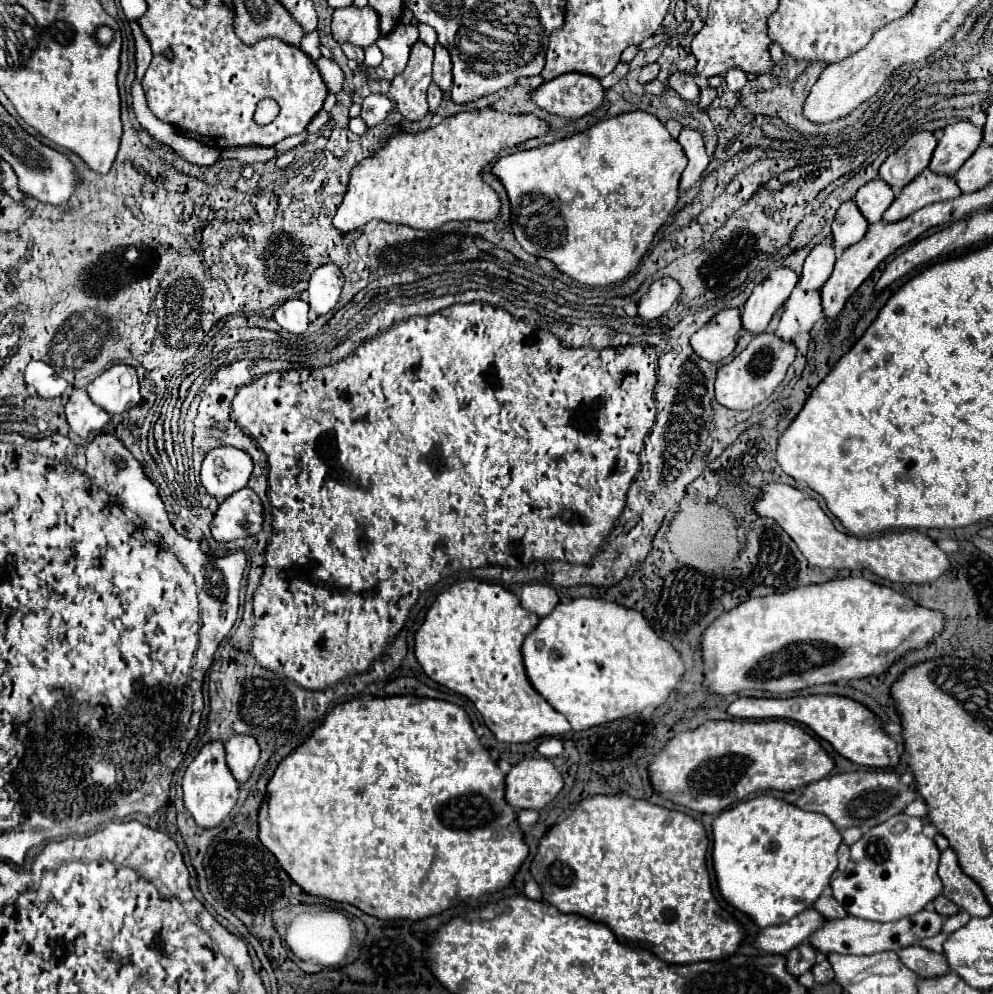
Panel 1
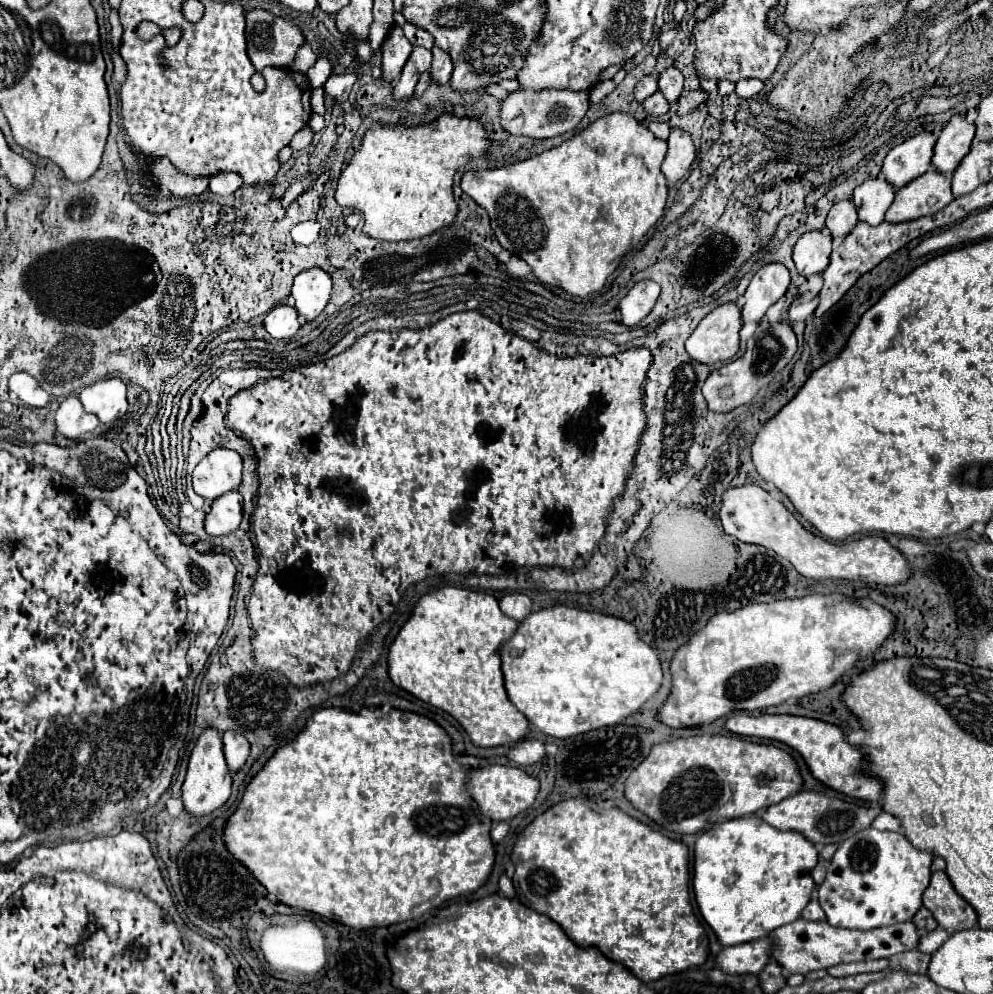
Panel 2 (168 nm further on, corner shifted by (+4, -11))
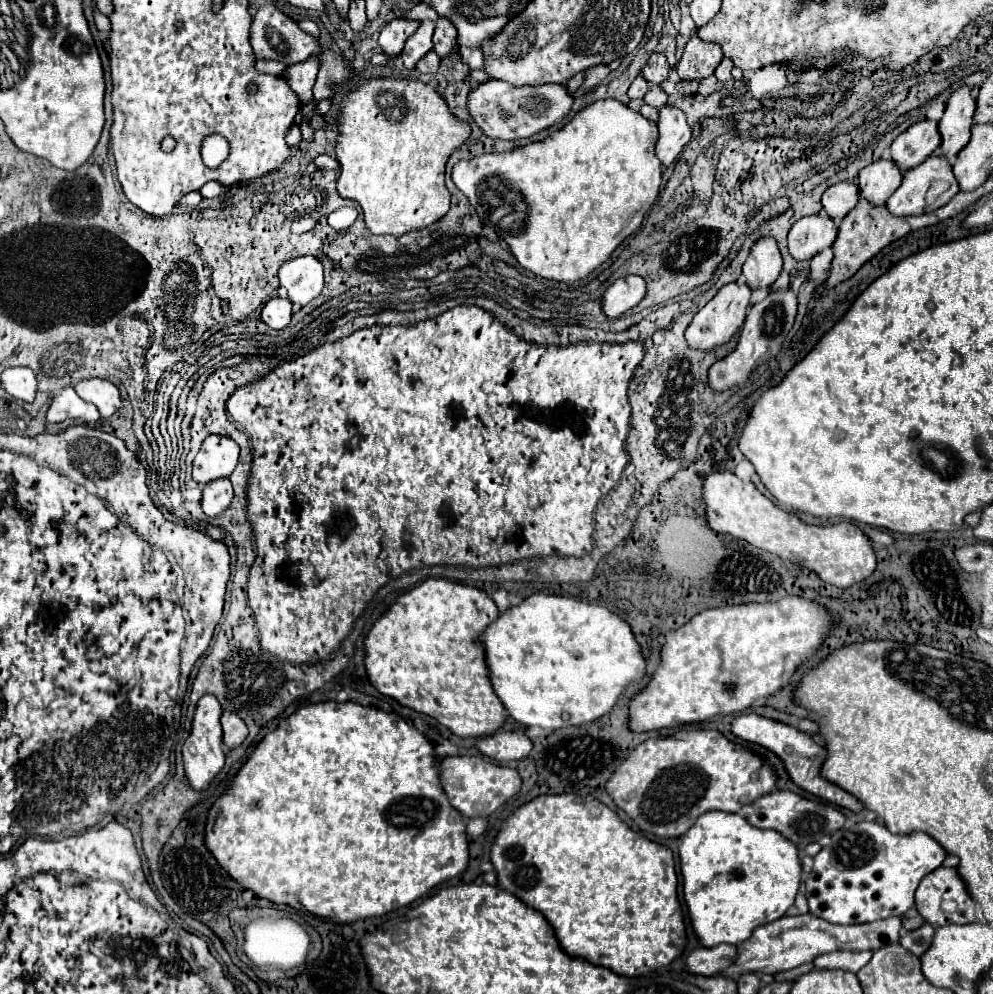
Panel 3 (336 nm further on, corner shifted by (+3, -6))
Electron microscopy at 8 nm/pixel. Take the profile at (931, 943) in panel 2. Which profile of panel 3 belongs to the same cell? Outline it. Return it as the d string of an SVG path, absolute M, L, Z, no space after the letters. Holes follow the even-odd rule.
M925 923L923 927L915 929L915 931L909 931L901 937L901 945L911 951L913 955L921 957L929 947L931 947L931 941L933 941L933 935L935 935L935 927Z

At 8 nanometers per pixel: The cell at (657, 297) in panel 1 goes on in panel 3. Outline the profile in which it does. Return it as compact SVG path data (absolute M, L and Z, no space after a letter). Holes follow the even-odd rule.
M627 275L607 287L603 295L603 311L611 319L623 317L627 311L639 305L647 293L647 283L639 275Z

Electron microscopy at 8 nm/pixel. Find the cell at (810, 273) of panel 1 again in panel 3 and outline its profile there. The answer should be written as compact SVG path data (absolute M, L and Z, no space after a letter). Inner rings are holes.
M811 215L799 219L789 231L789 253L797 261L809 261L819 251L833 245L837 225L827 215Z

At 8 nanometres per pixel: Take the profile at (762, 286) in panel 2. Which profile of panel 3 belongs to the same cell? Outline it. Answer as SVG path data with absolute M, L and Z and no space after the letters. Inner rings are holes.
M761 237L743 265L745 283L751 289L771 289L783 269L783 259L773 237Z

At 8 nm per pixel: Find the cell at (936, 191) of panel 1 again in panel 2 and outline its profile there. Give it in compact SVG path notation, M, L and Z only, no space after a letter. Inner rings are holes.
M928 170L896 192L894 202L886 212L886 222L908 222L930 216L940 212L952 200L950 178L946 174L938 174L936 170Z

